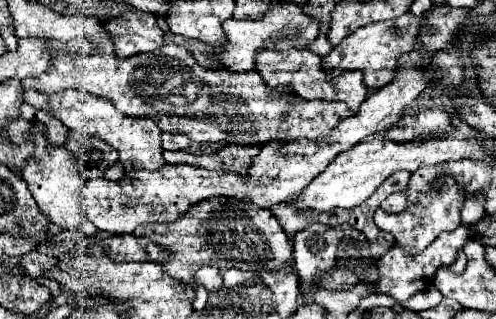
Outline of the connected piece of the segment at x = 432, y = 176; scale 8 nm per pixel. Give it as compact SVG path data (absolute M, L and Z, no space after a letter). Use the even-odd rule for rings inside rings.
M422 166L418 168L408 182L408 208L400 214L388 214L382 208L376 210L374 222L380 230L386 230L394 236L396 244L402 246L410 256L420 254L438 234L450 232L460 226L460 210L464 196L458 192L458 184L444 174L438 174L440 166Z

